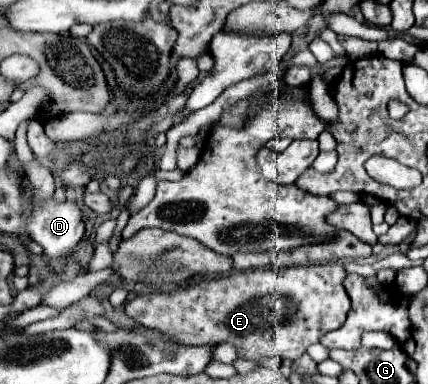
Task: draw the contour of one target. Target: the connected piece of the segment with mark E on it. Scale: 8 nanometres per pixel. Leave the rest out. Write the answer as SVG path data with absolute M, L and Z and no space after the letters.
M338 264L320 266L292 266L282 270L246 270L228 278L208 280L194 284L174 294L144 294L126 304L126 314L146 328L156 328L162 334L178 340L184 346L218 346L222 342L232 344L238 350L238 358L260 360L268 354L296 360L306 354L306 348L320 342L322 334L336 330L346 320L350 310L350 298L342 286L346 270Z

